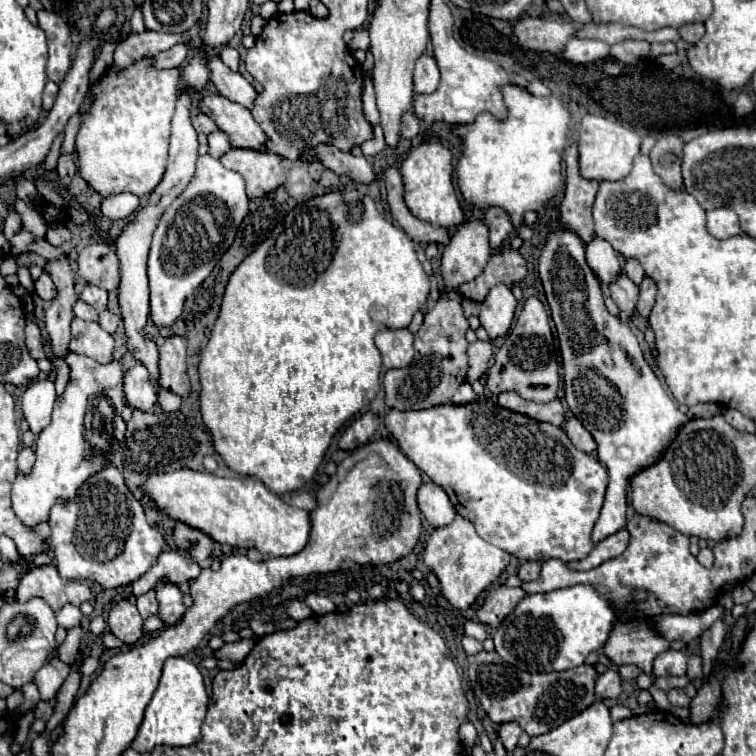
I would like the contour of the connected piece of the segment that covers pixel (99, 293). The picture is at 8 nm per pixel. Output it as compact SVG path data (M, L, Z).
M85 286L85 290L81 292L81 300L101 312L107 308L107 290L97 288L97 286Z

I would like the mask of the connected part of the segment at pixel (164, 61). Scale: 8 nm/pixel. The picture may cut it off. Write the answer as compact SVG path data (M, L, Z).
M179 42L175 44L171 50L165 50L165 52L159 52L155 56L155 68L159 70L165 70L165 68L175 68L175 66L181 66L181 62L185 60L189 52L189 44L187 42Z

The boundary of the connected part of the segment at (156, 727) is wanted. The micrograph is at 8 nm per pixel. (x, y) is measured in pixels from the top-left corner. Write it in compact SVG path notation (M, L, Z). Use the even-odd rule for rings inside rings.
M183 656L167 658L165 666L163 666L163 676L161 676L159 688L155 690L149 706L145 708L143 722L137 730L135 740L131 742L131 748L141 754L147 754L159 744L191 746L191 744L199 742L207 704L209 704L209 696L207 696L199 668Z

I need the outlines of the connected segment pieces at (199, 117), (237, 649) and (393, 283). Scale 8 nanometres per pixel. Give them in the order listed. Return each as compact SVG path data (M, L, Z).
M195 114L193 116L193 122L195 122L195 130L197 132L203 132L203 134L211 134L217 130L217 124L207 116L207 114Z
M257 636L253 638L241 638L237 642L225 642L217 652L215 656L217 658L227 658L231 662L243 662L245 656L249 654L249 650L253 648L253 642L257 640Z
M343 188L323 196L315 196L305 204L293 208L285 216L285 220L279 226L275 226L271 236L253 254L249 254L231 274L219 318L211 330L209 344L201 354L199 362L201 418L205 428L211 432L213 448L223 458L225 466L229 466L237 474L259 478L273 494L289 494L303 488L317 474L317 468L323 462L323 456L339 428L345 422L349 422L357 412L361 412L361 408L369 406L379 390L381 354L377 352L377 346L373 342L375 334L383 328L407 328L413 314L425 306L427 296L429 278L421 262L417 260L411 238L385 218L369 196L363 196L355 188Z

